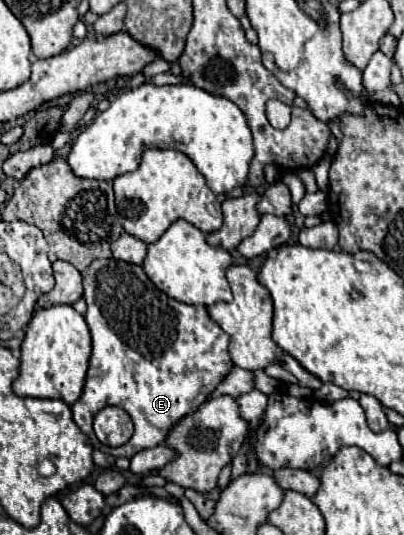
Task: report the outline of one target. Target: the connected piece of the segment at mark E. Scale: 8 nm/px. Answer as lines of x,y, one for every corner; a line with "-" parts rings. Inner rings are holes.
115,258
93,260
81,272
81,276
83,276
83,298
87,302
85,322
89,324
91,330
93,352
89,360
83,394
71,406
73,420
79,426
79,430
89,436
91,446
95,450
101,450
111,456
131,458
139,450
159,446
165,440
169,428
177,424
185,414
197,410
197,406
203,404
207,396
217,388
217,384
227,376
231,366
231,358
227,352
229,336
209,318
205,306
183,304
157,290
153,282
145,276
141,266
133,266
129,262
121,262
-
105,406
123,408
135,424
133,438
119,448
103,446
93,434
91,428
93,418

